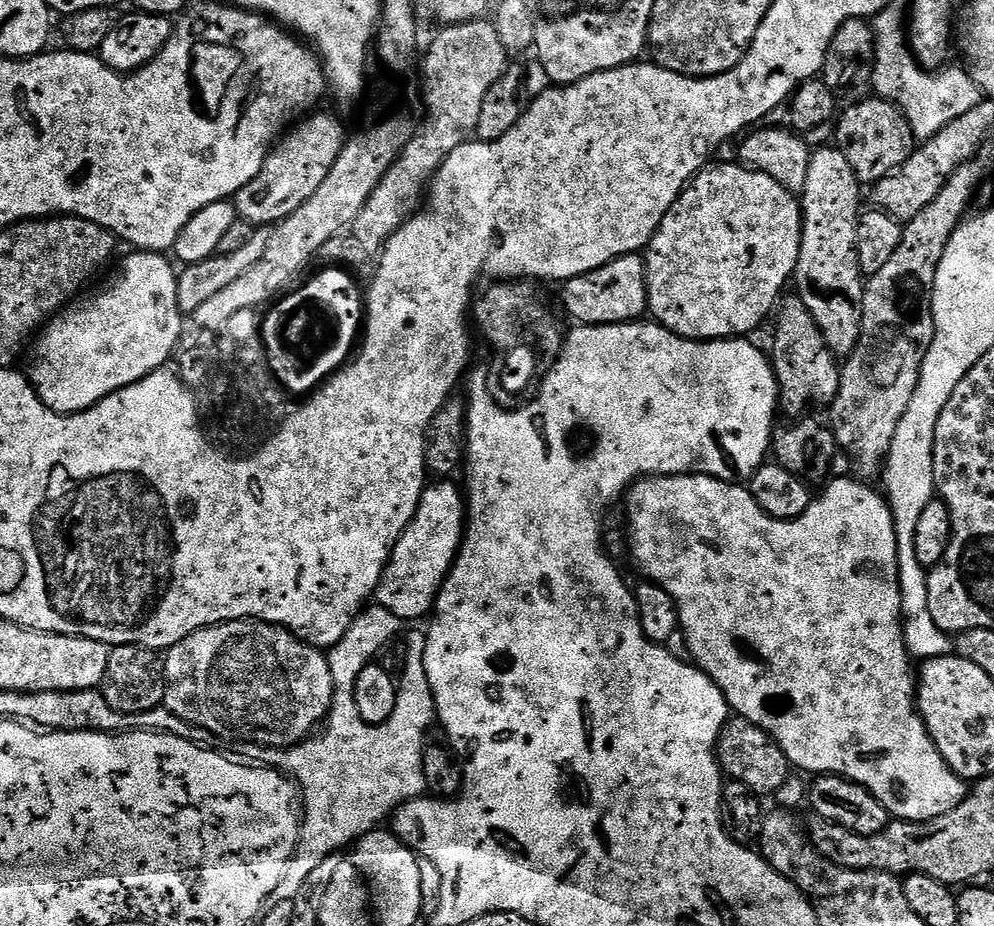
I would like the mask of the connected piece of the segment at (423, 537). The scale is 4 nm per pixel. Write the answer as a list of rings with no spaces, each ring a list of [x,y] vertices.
[[[432,482],[418,502],[414,518],[398,538],[374,593],[379,607],[390,610],[401,622],[416,620],[433,611],[444,579],[452,570],[466,531],[466,500],[452,482]]]

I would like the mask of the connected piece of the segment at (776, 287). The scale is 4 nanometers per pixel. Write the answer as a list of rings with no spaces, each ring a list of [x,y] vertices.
[[[739,162],[733,164],[716,164],[705,167],[696,173],[692,178],[691,184],[680,193],[674,206],[662,218],[658,230],[652,235],[646,249],[646,267],[648,270],[648,312],[653,316],[655,323],[661,324],[675,336],[684,336],[688,340],[727,340],[729,338],[744,338],[752,332],[768,316],[768,311],[777,307],[781,299],[780,291],[784,288],[784,283],[793,279],[798,254],[800,253],[800,239],[802,238],[802,226],[804,217],[802,215],[802,204],[798,199],[797,193],[786,190],[770,174],[755,172]]]

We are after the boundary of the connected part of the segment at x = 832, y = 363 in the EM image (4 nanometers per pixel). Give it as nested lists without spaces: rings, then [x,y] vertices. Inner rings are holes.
[[[798,298],[786,300],[778,308],[780,317],[776,320],[776,333],[772,336],[770,359],[776,371],[776,383],[780,385],[779,411],[783,415],[785,412],[788,418],[800,418],[811,404],[831,405],[840,389],[841,365],[804,303]]]

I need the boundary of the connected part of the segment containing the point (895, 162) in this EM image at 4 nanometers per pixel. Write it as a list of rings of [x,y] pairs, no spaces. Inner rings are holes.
[[[865,98],[849,103],[845,107],[848,109],[845,112],[843,109],[835,121],[835,147],[839,148],[842,154],[846,154],[846,162],[850,162],[857,180],[864,186],[874,186],[879,180],[901,168],[912,157],[918,144],[912,134],[910,122],[892,101],[883,98],[872,99]]]

